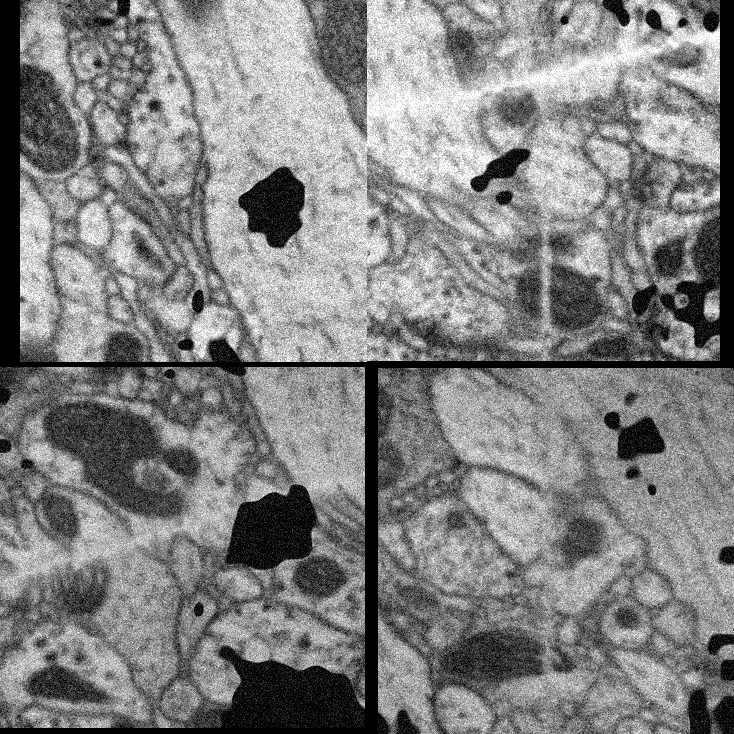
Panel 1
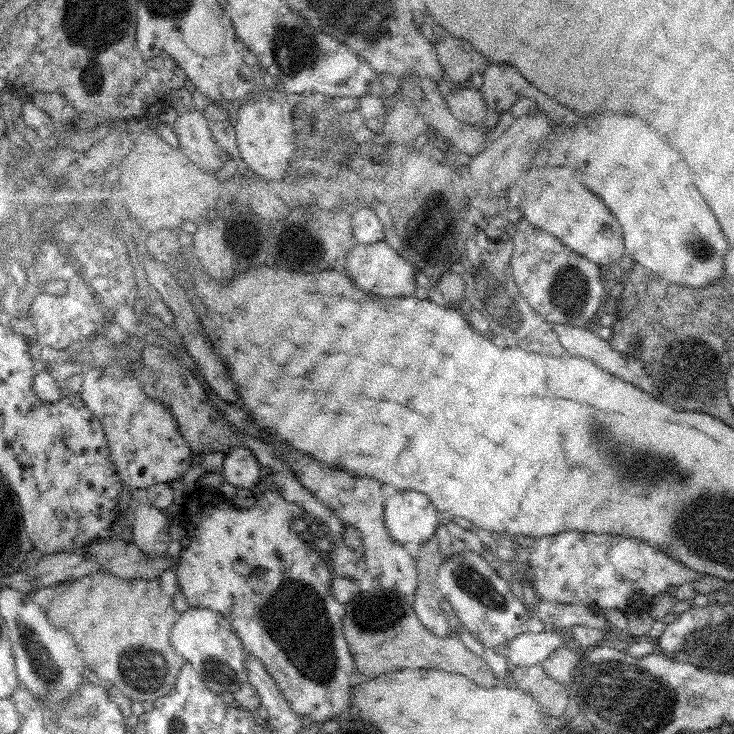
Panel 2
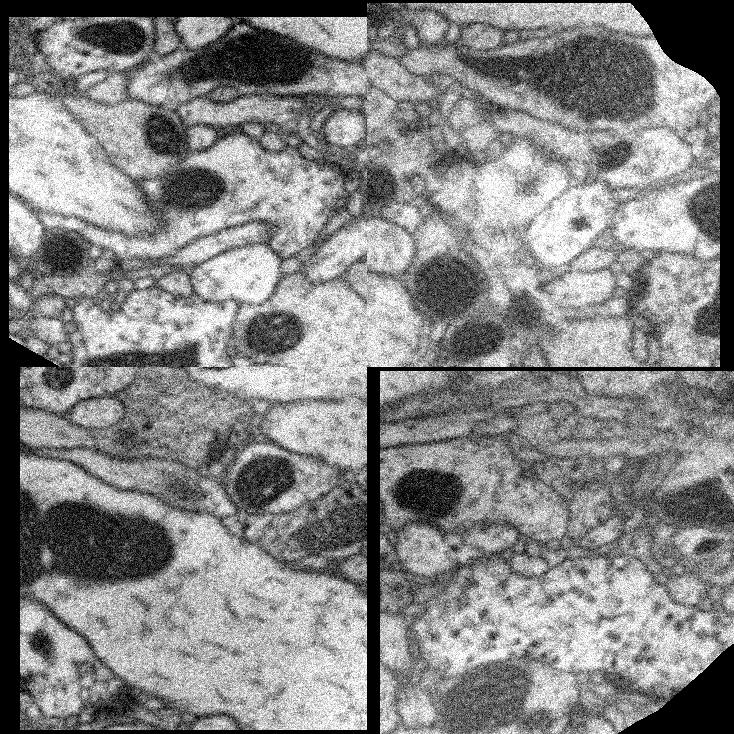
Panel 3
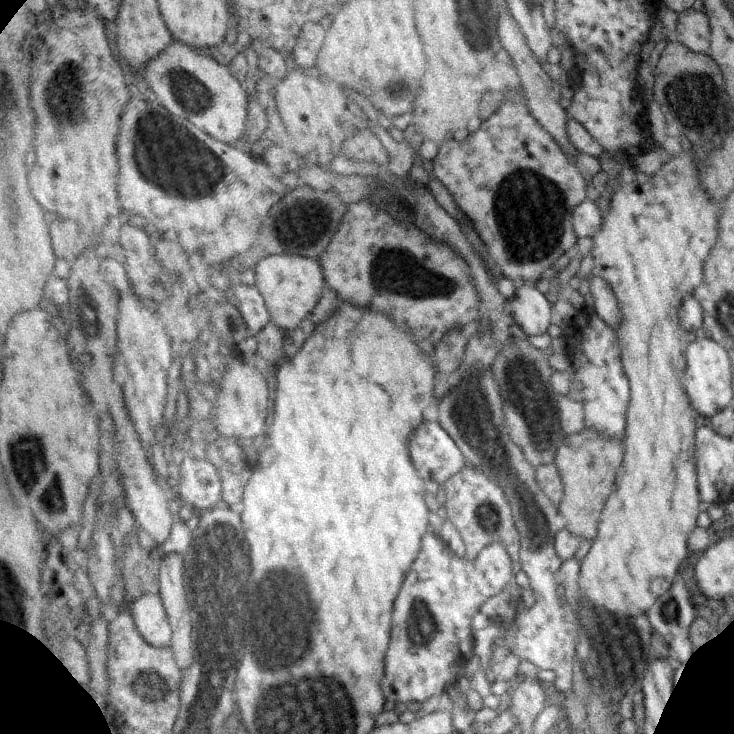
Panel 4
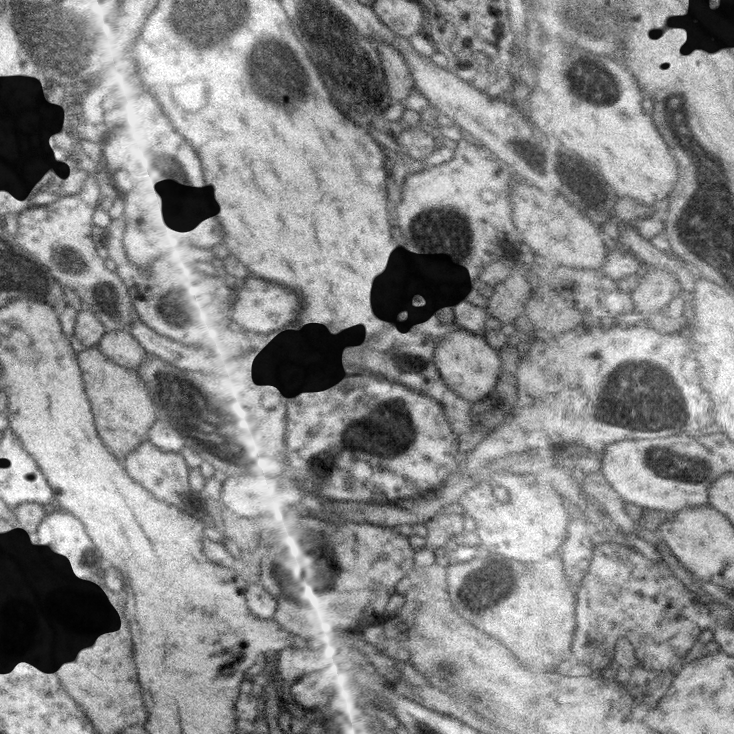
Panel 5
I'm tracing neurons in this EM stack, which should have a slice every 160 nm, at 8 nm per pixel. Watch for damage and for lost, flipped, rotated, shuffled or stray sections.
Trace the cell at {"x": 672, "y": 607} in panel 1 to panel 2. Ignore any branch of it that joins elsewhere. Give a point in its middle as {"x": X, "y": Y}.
{"x": 460, "y": 60}

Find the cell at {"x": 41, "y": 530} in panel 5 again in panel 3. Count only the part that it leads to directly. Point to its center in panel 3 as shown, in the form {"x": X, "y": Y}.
{"x": 248, "y": 275}

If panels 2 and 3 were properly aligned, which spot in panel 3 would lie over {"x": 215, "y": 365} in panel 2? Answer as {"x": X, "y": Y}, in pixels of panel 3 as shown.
{"x": 446, "y": 427}

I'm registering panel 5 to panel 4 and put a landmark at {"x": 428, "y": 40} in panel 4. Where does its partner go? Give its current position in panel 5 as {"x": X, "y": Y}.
{"x": 490, "y": 641}

